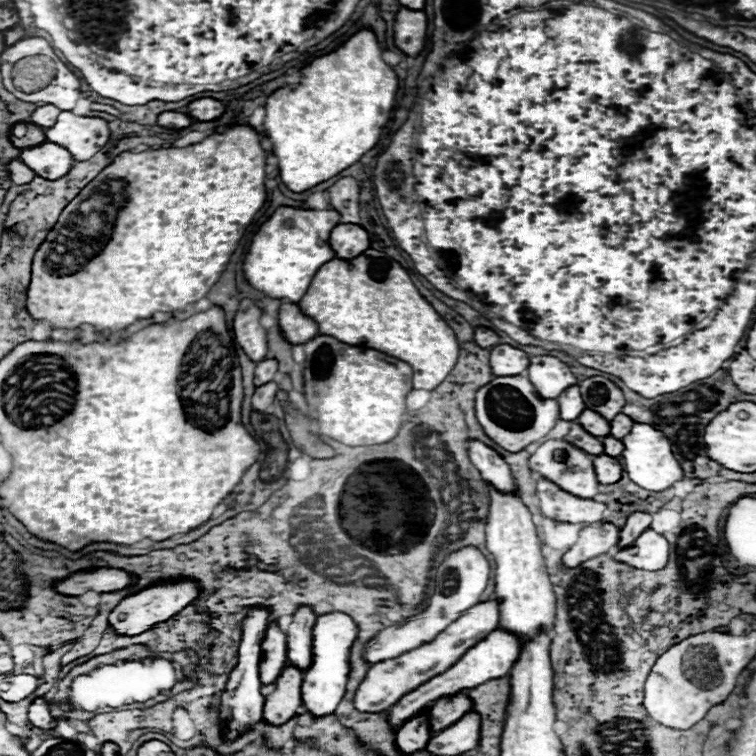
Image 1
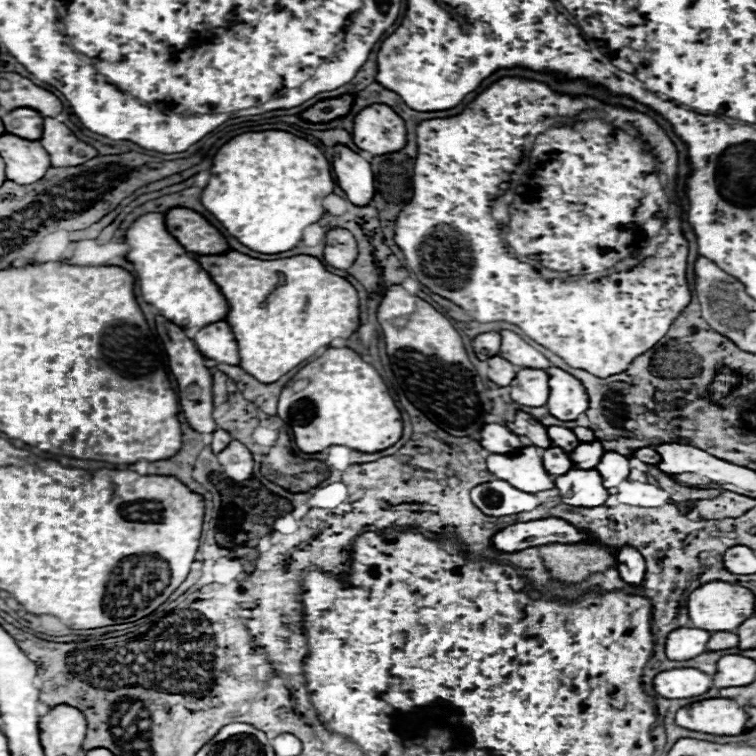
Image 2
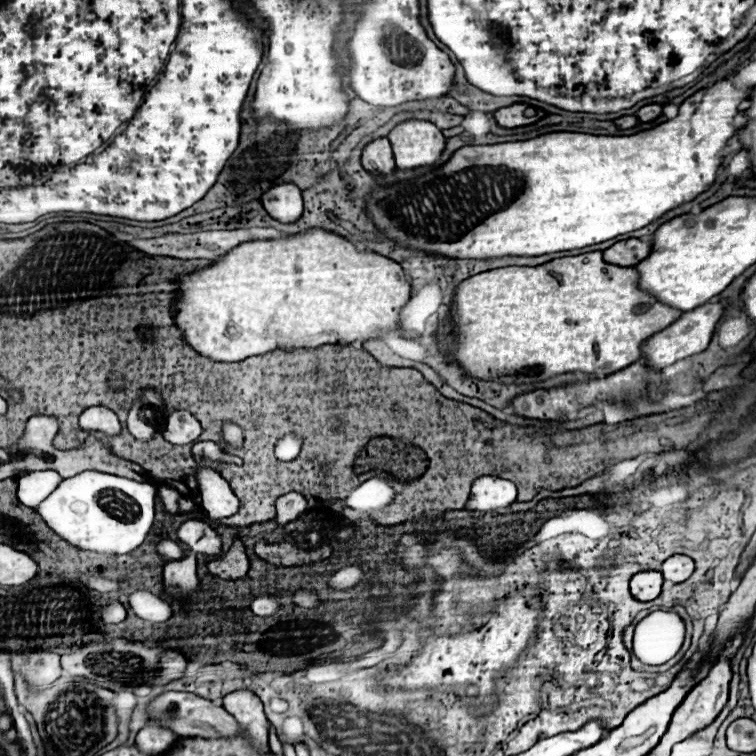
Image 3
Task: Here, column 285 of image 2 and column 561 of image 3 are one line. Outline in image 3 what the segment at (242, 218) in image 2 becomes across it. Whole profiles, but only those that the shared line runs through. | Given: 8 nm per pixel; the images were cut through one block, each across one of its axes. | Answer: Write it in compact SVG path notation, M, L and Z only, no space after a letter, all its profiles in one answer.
M720 80L690 96L674 120L632 136L550 132L518 142L462 146L448 162L432 166L424 174L374 188L364 204L364 214L384 238L404 248L460 260L542 256L600 244L640 230L664 212L690 202L706 190L722 164L720 150L736 134L730 122L738 114L738 104L748 96L750 88L734 88L732 80Z

